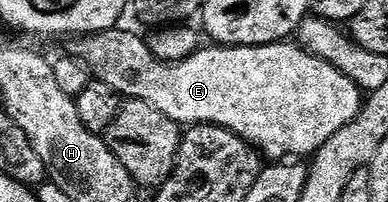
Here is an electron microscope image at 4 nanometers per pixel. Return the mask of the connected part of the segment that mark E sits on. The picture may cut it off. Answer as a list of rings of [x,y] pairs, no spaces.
[[[120,31],[96,32],[77,39],[73,43],[76,45],[70,49],[71,55],[85,64],[95,79],[106,82],[106,86],[119,92],[121,97],[146,102],[154,106],[158,114],[166,114],[166,118],[181,126],[222,126],[238,134],[269,161],[284,162],[289,158],[311,157],[323,144],[330,142],[342,126],[354,122],[360,113],[362,93],[359,86],[350,82],[342,70],[310,55],[295,43],[263,44],[257,48],[201,46],[185,60],[162,61],[151,52],[143,35],[140,37],[132,32]]]

